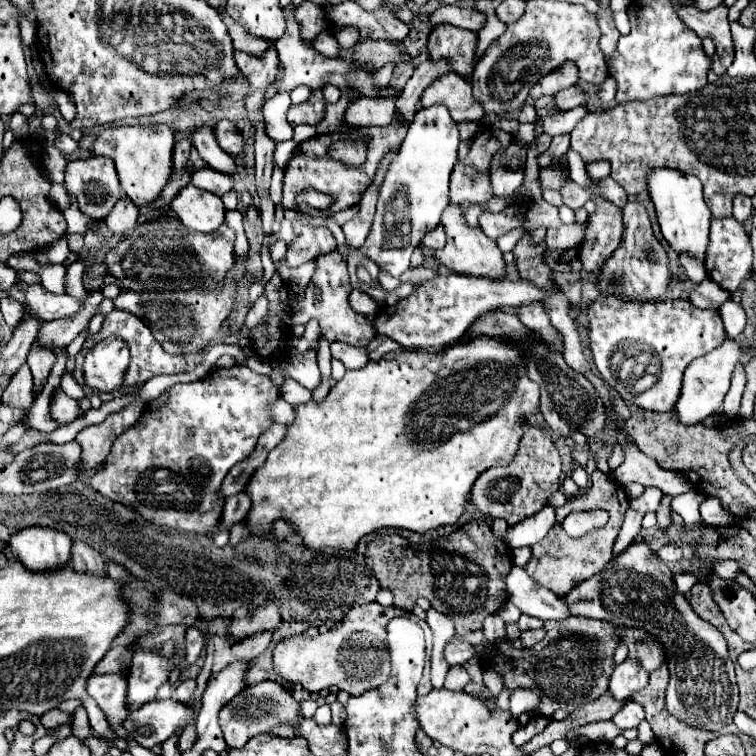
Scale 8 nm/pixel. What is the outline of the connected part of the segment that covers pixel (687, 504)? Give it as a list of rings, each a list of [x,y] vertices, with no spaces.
[[[697,487],[683,493],[683,495],[677,495],[673,499],[673,511],[679,513],[683,519],[685,519],[685,525],[695,525],[701,515],[699,515],[699,507],[701,503],[707,499],[707,495],[703,495],[703,491],[699,491]]]

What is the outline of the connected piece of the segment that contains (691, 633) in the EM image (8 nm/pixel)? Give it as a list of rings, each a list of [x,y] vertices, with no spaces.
[[[631,543],[623,553],[615,555],[601,573],[593,575],[591,579],[583,581],[575,591],[565,597],[565,603],[571,607],[573,615],[583,615],[591,619],[605,619],[615,625],[631,625],[641,627],[651,633],[655,639],[667,645],[667,667],[671,673],[669,687],[667,687],[667,709],[683,723],[699,729],[717,731],[725,727],[725,671],[735,671],[733,661],[727,655],[727,641],[725,637],[707,621],[695,615],[689,601],[677,591],[675,577],[669,567],[653,555],[649,545],[645,543]]]

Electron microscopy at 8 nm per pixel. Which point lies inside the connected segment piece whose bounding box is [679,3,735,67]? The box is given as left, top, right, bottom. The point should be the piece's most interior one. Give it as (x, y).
(714, 24)

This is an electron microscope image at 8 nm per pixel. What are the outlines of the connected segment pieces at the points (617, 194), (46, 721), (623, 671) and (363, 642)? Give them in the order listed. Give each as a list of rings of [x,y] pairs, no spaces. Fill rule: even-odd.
[[[611,177],[601,179],[601,181],[599,181],[599,187],[597,187],[595,191],[599,191],[599,195],[603,195],[605,199],[613,201],[620,209],[623,209],[627,203],[627,193],[625,193],[623,187],[619,187],[619,183],[615,183]]]
[[[51,709],[41,717],[41,723],[45,729],[55,729],[59,723],[71,723],[71,719],[73,719],[73,715],[63,713],[59,709]]]
[[[625,659],[621,665],[615,667],[611,675],[609,693],[613,695],[613,699],[625,701],[631,695],[635,695],[635,691],[641,691],[647,685],[647,679],[649,673],[643,671],[643,667],[639,667],[635,661]]]
[[[379,603],[353,605],[327,633],[317,637],[293,635],[281,639],[273,651],[275,673],[287,683],[303,685],[311,693],[335,685],[349,695],[363,695],[385,681],[385,623],[405,615],[411,613],[399,607],[383,607]]]

